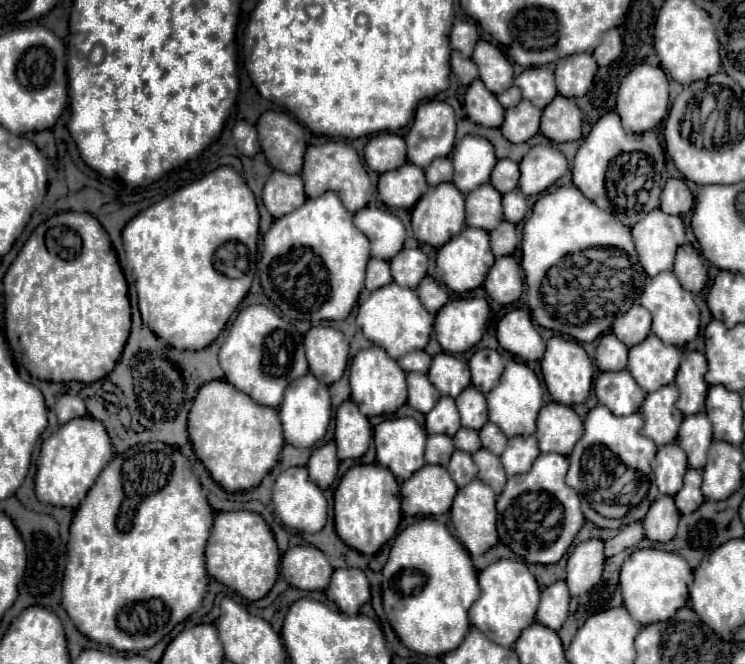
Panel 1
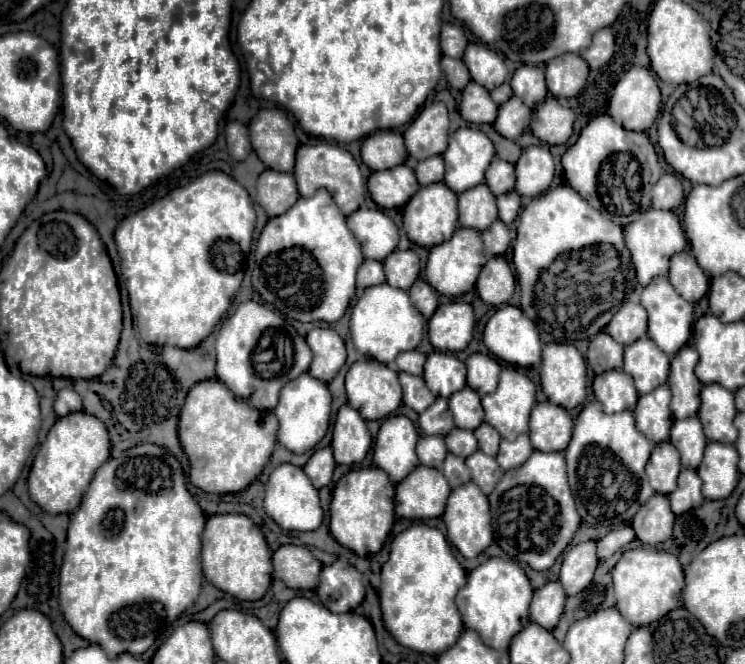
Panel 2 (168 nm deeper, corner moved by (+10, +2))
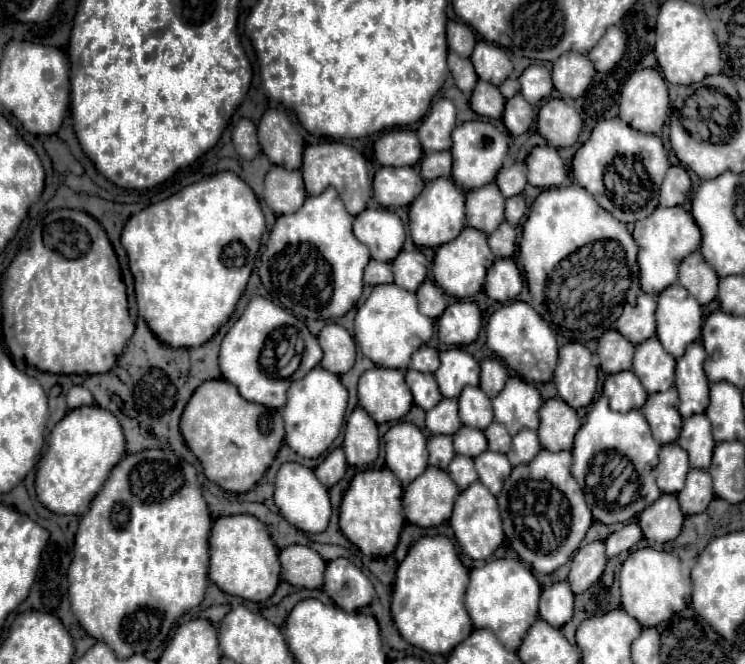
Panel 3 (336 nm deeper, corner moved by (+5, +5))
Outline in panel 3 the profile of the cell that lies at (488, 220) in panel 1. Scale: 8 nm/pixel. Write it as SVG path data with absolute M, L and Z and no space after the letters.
M495 183L469 191L465 207L467 207L465 209L467 223L475 229L481 229L487 235L493 233L499 227L499 223L505 219L503 217L505 197L501 195Z

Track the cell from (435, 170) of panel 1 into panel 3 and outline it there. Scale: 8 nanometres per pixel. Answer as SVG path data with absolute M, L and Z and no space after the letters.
M439 151L425 155L421 161L421 175L425 181L433 181L437 177L451 177L451 153Z

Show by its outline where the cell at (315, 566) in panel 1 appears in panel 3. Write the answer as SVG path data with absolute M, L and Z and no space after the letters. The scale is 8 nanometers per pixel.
M291 545L281 549L281 577L295 587L319 589L323 585L325 561L317 551L305 545Z

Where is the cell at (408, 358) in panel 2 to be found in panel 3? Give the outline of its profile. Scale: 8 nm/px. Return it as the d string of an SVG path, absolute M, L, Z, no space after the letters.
M421 347L413 353L413 359L411 359L411 369L415 371L421 371L421 373L435 373L437 367L439 367L439 353L437 349L431 349L431 347Z

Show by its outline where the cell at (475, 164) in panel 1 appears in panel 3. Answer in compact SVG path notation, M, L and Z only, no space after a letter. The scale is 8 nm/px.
M469 121L455 127L453 145L451 145L451 155L453 155L451 179L459 189L465 191L491 183L503 165L507 149L509 149L509 137L497 131L497 127L489 121Z

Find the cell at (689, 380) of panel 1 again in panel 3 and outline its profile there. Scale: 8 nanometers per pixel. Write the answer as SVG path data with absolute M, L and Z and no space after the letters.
M695 341L687 347L685 355L677 359L675 387L679 391L677 411L687 419L689 415L703 413L709 405L709 381L703 373L703 361L707 359L701 341Z

